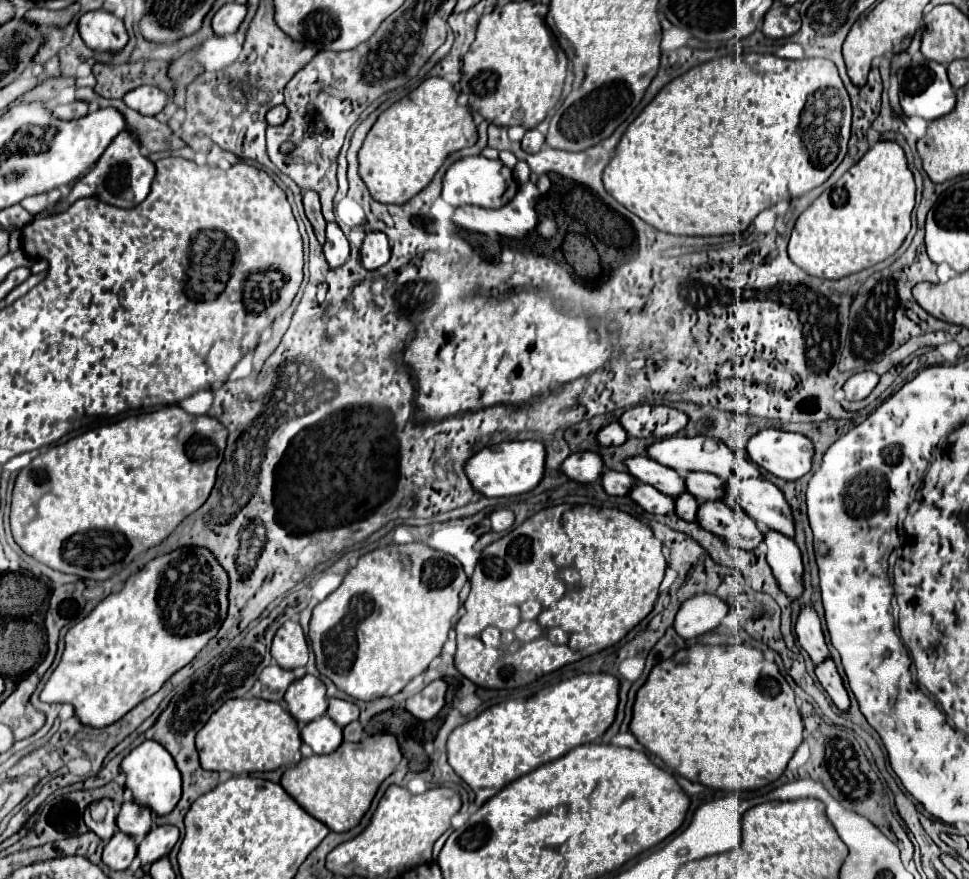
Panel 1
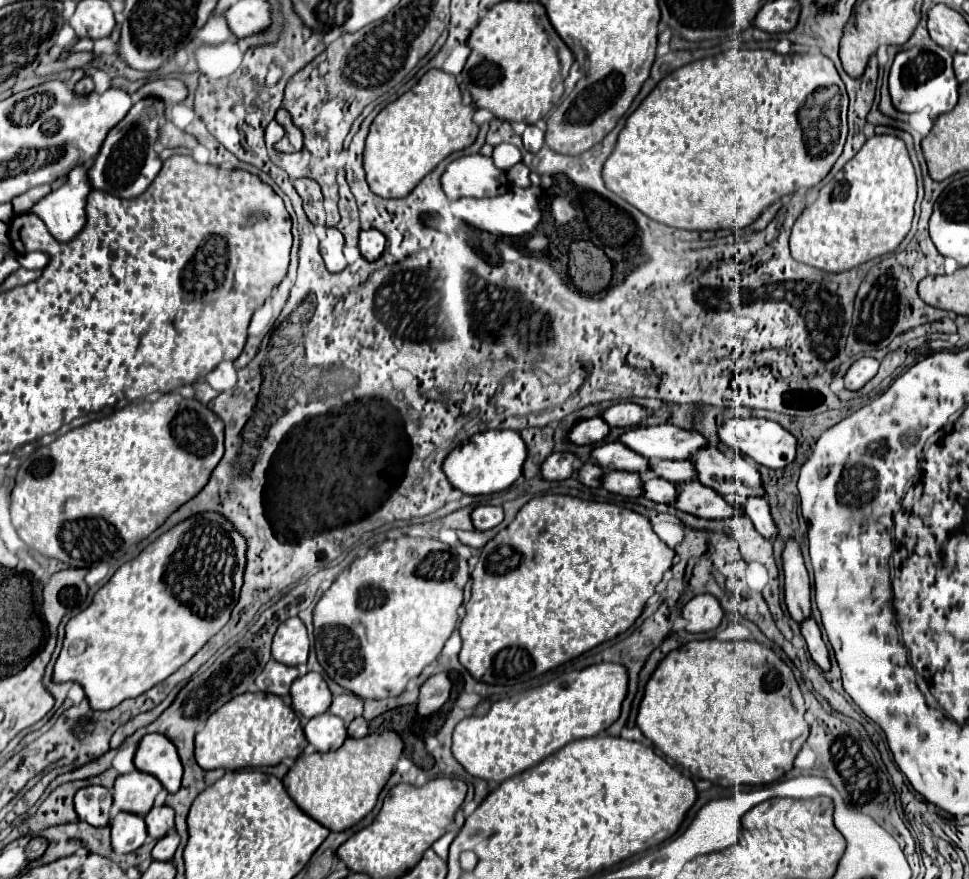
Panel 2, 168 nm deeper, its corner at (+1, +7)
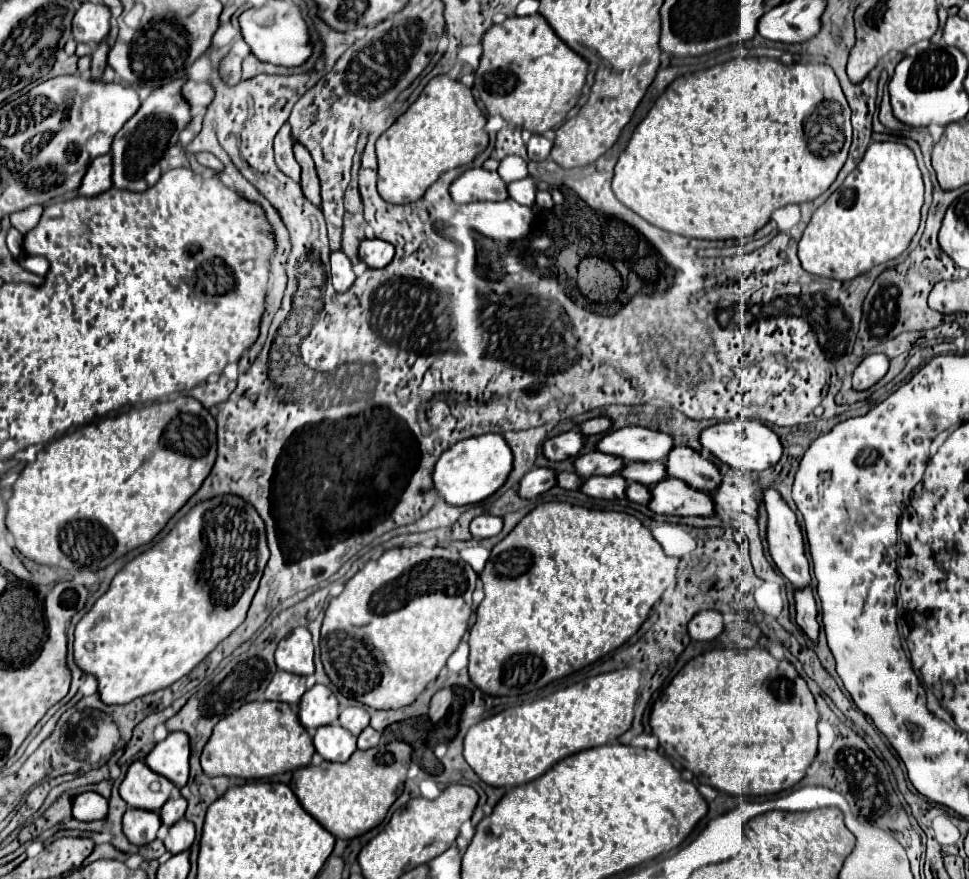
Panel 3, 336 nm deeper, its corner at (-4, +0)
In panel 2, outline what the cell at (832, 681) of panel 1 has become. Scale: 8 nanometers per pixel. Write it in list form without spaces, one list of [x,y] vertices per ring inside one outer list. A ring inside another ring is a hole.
[[[812,617],[804,619],[800,623],[800,631],[806,639],[806,645],[808,645],[808,651],[812,655],[812,659],[822,667],[822,669],[830,669],[830,661],[828,661],[828,649],[820,637],[820,629],[816,625],[816,621]]]

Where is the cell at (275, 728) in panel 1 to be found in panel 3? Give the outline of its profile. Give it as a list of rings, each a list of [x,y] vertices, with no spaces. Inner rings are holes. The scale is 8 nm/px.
[[[249,702],[217,722],[203,748],[201,766],[207,776],[239,776],[251,780],[309,766],[313,752],[311,736],[289,706],[283,702]]]

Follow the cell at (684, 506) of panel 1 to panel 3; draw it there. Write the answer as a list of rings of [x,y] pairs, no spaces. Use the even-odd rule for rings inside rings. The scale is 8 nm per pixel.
[[[629,482],[627,486],[627,498],[637,502],[637,504],[649,504],[649,488],[643,486],[643,484],[637,484],[637,482]]]

